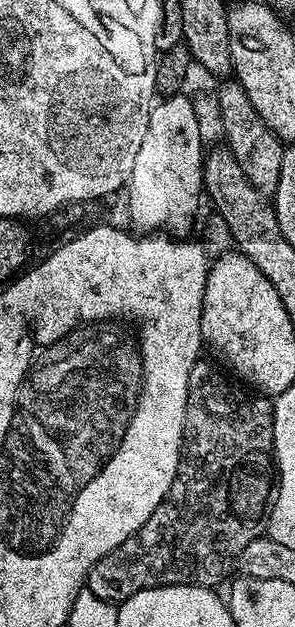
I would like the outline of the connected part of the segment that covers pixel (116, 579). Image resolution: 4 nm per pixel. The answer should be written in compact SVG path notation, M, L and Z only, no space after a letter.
M197 361L194 369L190 369L192 384L188 388L184 446L180 449L176 480L170 485L158 509L150 513L146 525L126 537L126 541L122 541L118 549L106 553L102 561L92 566L86 587L94 593L94 597L102 597L119 605L142 589L187 583L191 587L219 588L219 583L233 574L236 559L242 549L246 549L250 541L265 534L266 516L274 495L273 400L260 393L247 395L246 392L231 387L224 379L208 383L215 377L216 371L204 362Z

